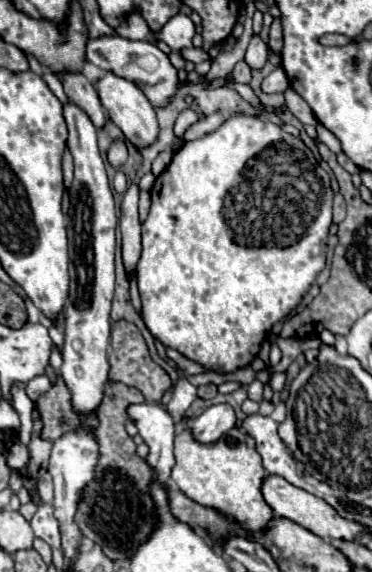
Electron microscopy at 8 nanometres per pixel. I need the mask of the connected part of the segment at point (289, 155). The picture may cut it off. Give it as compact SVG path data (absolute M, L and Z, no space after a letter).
M232 115L218 131L188 141L174 157L172 163L162 171L162 175L154 181L152 189L152 207L148 213L148 219L142 223L142 257L138 261L136 269L136 281L138 291L142 299L142 317L148 327L148 331L162 341L162 345L176 349L186 359L192 359L214 373L234 373L254 361L254 357L260 351L262 341L274 327L274 323L288 317L302 301L304 293L314 283L316 275L324 269L326 263L326 239L328 229L332 225L332 213L330 213L330 201L332 201L332 189L330 189L330 177L328 173L318 165L312 151L302 143L302 139L286 133L282 127L262 121L254 115Z

